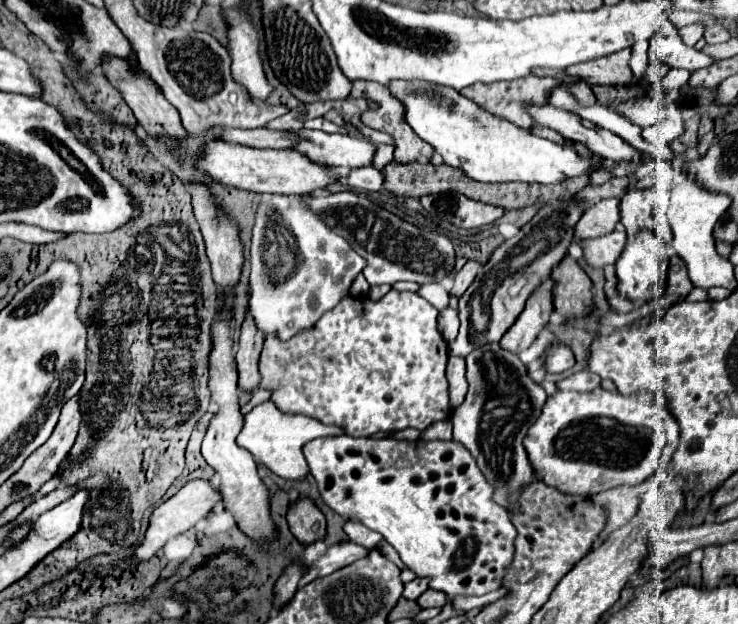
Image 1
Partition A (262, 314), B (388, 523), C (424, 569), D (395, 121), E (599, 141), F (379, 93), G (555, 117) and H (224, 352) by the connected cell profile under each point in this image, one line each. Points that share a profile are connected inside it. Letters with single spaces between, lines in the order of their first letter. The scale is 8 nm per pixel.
A
B C
D F
E G
H

